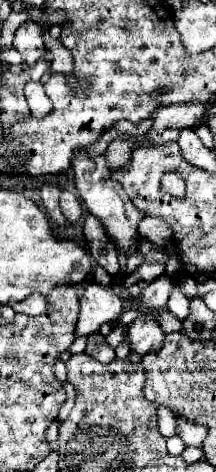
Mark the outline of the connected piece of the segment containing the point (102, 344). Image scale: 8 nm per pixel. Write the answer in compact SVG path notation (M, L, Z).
M100 334L88 336L86 354L90 354L92 358L96 358L100 364L110 364L110 362L116 358L114 348L110 348L110 344L108 344L108 342L104 340L104 336L100 336Z

